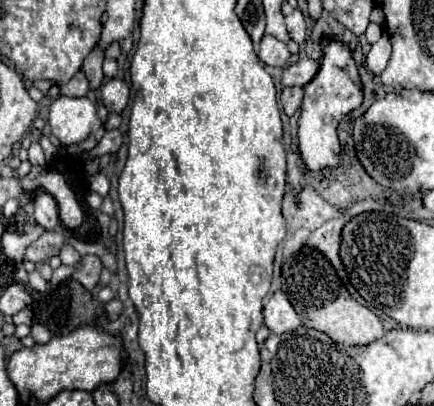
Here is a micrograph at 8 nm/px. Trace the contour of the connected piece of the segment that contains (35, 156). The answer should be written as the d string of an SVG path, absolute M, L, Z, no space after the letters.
M32 141L28 153L30 153L30 163L32 163L32 165L44 165L44 163L46 163L44 151L42 151L42 147L40 147L38 141Z

